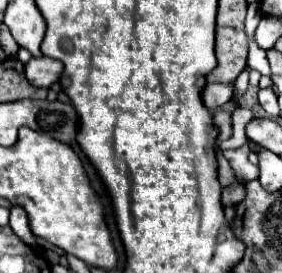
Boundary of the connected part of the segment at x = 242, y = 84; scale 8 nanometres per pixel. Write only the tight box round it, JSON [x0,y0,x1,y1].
[233,68,249,104]

